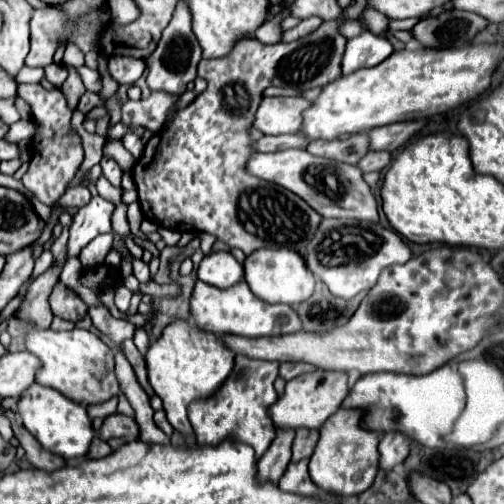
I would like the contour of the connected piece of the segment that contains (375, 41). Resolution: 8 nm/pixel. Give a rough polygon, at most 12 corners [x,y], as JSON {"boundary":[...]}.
{"boundary":[[365,30],[347,42],[341,72],[377,66],[393,52],[387,38]]}

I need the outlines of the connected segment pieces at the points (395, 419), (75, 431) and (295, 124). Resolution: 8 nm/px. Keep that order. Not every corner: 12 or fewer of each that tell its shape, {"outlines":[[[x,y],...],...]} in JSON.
{"outlines":[[[453,362],[425,376],[359,378],[341,408],[423,446],[465,408]],[[33,384],[17,402],[45,450],[83,458],[93,440],[85,406]],[[263,98],[255,128],[295,134],[303,126],[305,98]]]}

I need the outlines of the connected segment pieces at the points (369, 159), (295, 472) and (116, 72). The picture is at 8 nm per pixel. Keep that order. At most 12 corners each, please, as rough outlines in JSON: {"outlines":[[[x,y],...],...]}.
{"outlines":[[[379,150],[363,156],[357,166],[363,172],[383,170],[391,152]],[[307,460],[289,462],[279,480],[283,492],[319,496]],[[111,56],[107,72],[118,84],[134,84],[143,60]]]}

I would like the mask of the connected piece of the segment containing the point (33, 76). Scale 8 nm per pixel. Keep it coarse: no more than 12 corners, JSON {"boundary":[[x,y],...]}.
{"boundary":[[27,68],[15,76],[17,82],[39,82],[41,68]]}

